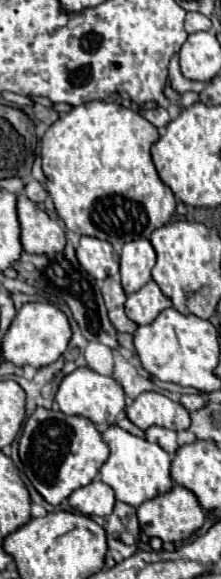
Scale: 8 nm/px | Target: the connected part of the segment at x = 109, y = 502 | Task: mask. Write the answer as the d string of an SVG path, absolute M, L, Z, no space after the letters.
M92 480L68 496L74 512L86 516L108 516L114 510L114 490L102 480Z

